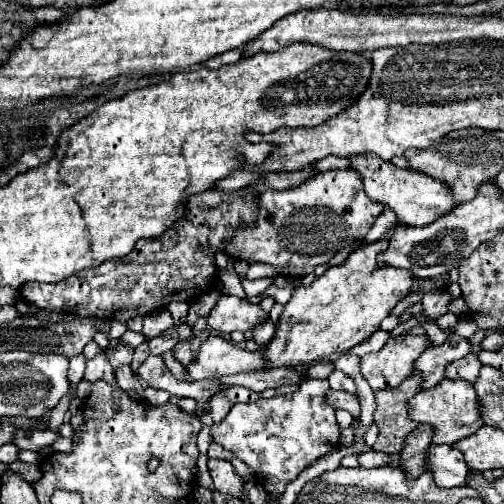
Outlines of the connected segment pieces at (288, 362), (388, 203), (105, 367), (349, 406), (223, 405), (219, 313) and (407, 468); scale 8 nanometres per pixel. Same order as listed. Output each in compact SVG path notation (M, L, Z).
M383 238L357 248L343 264L329 268L311 284L293 290L291 300L279 316L275 336L263 352L267 370L309 364L323 354L347 352L377 330L379 322L389 316L391 308L407 296L413 276L413 272L403 272L401 268L375 268L379 248L383 248Z
M367 154L349 156L349 168L361 176L365 194L373 202L379 202L385 208L393 210L397 214L399 222L403 222L403 224L409 224L409 226L431 224L431 220L435 220L435 216L443 216L443 212L449 212L457 204L455 200L451 200L451 192L449 192L449 188L445 188L443 182L439 182L431 176L425 176L421 172L415 172L415 170L395 168L395 166L391 166L391 162L379 160L377 156L367 156Z
M97 354L93 360L87 362L87 368L85 368L85 380L87 382L97 382L97 380L103 380L111 386L117 384L117 378L115 378L115 372L111 368L111 364L107 364L107 358L101 354Z
M329 390L327 392L327 404L331 404L335 410L347 410L351 416L359 418L359 400L355 396L351 396L349 392L343 390Z
M229 386L221 392L217 392L209 406L211 406L211 416L213 416L213 422L219 422L227 416L229 408L237 402L249 402L249 400L259 400L261 394L259 392L253 392L253 390L247 390L247 388L241 388L241 386Z
M221 296L209 312L207 322L211 330L219 334L231 334L233 330L247 332L265 318L269 318L269 314L265 314L259 304L251 304L233 296Z
M419 424L413 432L409 432L403 440L403 448L399 452L401 456L401 470L405 472L407 480L419 478L419 474L425 472L423 468L423 452L431 446L431 426Z

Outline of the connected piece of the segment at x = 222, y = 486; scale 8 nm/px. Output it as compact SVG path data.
M209 458L207 466L209 466L209 474L213 478L213 484L215 484L217 492L221 492L225 496L233 496L237 500L245 500L247 498L243 494L245 480L241 476L237 476L237 472L235 472L235 468L233 468L231 462Z

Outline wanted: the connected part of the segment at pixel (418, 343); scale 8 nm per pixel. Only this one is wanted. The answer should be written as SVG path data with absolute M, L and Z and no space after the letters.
M407 334L389 338L379 352L361 358L361 374L373 390L397 388L413 372L413 362L429 346L431 342L427 336Z

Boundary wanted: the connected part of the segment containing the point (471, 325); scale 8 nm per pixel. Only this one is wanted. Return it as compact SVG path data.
M459 320L457 326L455 326L455 332L461 334L463 338L471 338L477 330L479 330L479 326L475 322L463 322L463 320Z

